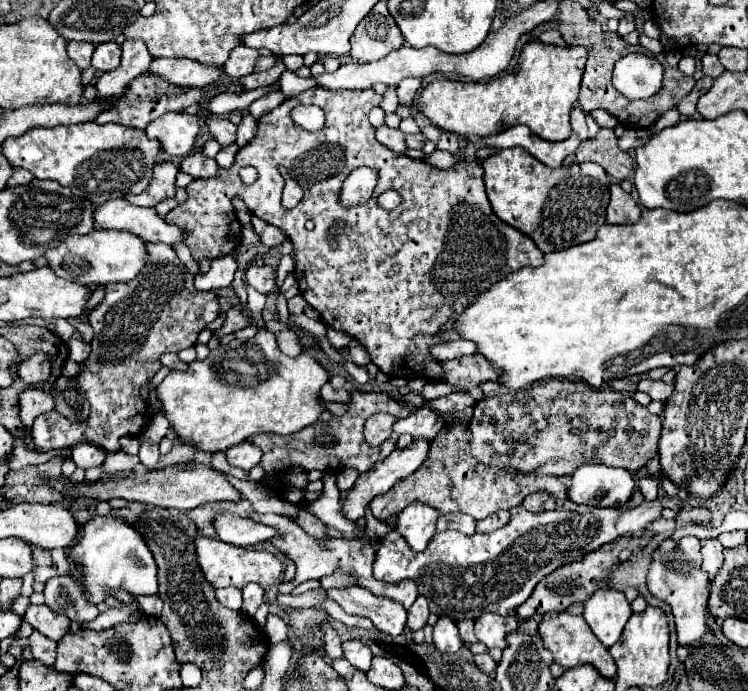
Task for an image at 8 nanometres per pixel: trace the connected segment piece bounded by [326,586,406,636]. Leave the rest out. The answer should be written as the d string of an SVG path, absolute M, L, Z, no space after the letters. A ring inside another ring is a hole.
M360 586L326 590L326 596L338 602L344 612L370 618L374 626L386 634L398 636L406 626L406 610L402 604L390 598L378 598Z

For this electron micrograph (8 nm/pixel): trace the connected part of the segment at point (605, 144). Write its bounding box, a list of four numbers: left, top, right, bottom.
[572,128,634,182]

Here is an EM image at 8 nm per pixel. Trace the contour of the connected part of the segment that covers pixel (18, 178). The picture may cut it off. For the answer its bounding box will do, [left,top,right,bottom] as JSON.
[8,168,34,186]

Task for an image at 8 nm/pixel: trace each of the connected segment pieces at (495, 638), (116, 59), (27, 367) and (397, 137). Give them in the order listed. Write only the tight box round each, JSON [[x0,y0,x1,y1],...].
[[476,614,518,648],[92,42,120,72],[16,352,51,386],[376,126,406,154]]

